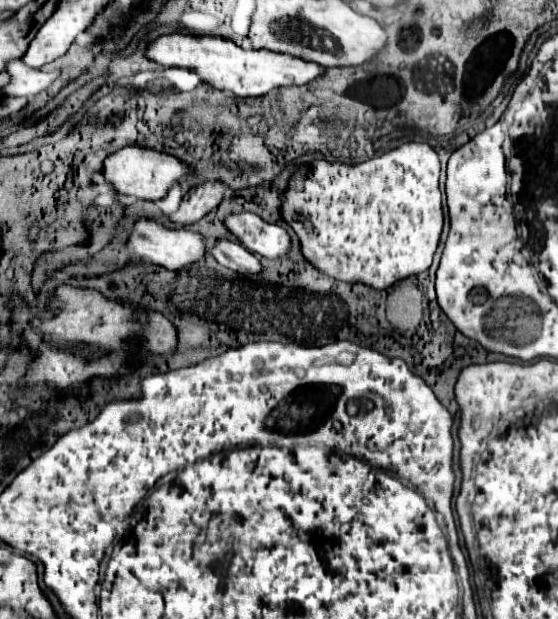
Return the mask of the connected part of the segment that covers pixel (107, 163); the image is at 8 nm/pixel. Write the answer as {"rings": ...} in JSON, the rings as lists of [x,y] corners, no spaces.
{"rings":[[[126,146],[110,154],[104,160],[104,170],[102,170],[102,176],[116,188],[116,192],[134,196],[140,200],[162,200],[166,192],[170,190],[170,184],[180,182],[184,174],[190,174],[190,168],[178,158],[158,152],[158,150],[140,148],[140,146]]]}

